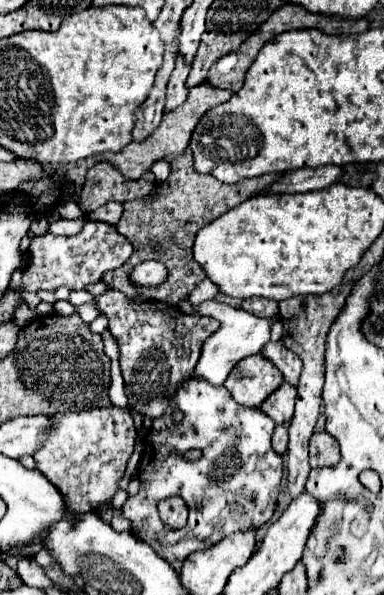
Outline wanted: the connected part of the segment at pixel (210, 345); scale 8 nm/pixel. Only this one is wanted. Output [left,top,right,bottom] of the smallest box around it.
[178,300,272,386]

